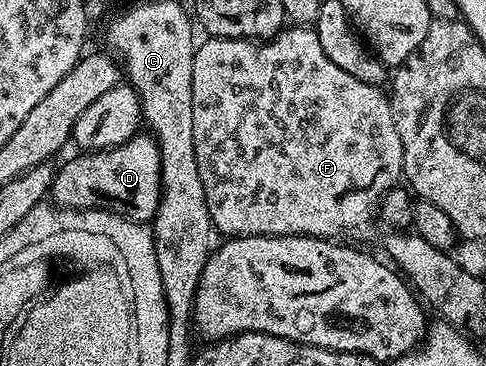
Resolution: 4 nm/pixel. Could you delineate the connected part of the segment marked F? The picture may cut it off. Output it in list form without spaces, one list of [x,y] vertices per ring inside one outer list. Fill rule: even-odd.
[[[292,25],[267,39],[247,37],[208,37],[195,46],[192,58],[192,106],[194,107],[194,155],[202,187],[206,191],[206,207],[210,211],[213,230],[229,237],[326,237],[329,239],[356,239],[378,217],[384,194],[401,180],[404,172],[402,139],[394,127],[392,102],[389,94],[379,85],[362,83],[342,67],[337,67],[322,51],[315,28]]]

